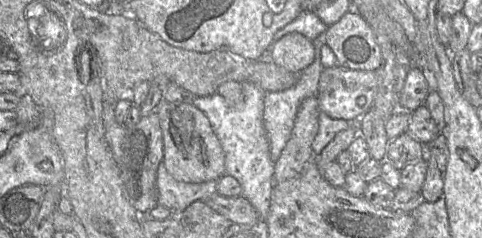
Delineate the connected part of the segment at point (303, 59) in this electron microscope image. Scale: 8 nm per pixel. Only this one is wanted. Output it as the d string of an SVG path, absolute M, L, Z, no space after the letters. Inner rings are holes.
M292 32L272 43L269 60L294 73L300 73L315 58L313 41L298 32Z

